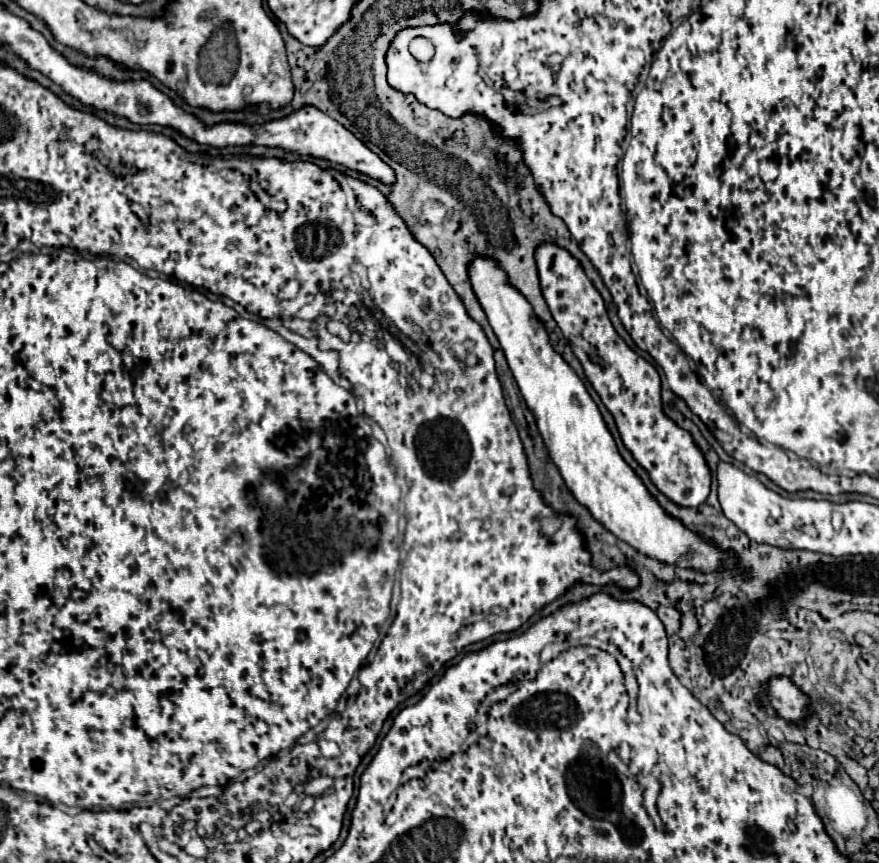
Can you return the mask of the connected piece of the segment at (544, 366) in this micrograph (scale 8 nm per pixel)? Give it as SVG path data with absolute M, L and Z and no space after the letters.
M479 255L479 259L471 261L467 273L471 275L471 287L501 343L521 395L537 419L537 427L551 461L559 467L561 477L565 479L575 499L585 505L593 517L613 535L627 541L647 557L665 563L677 563L681 567L695 567L701 571L715 571L723 565L731 567L735 563L733 553L721 553L715 545L705 543L679 521L665 515L641 479L621 459L615 441L583 381L551 347L547 329L543 323L539 323L531 303L527 303L523 293L517 287L511 287L507 271L503 271L495 259Z

